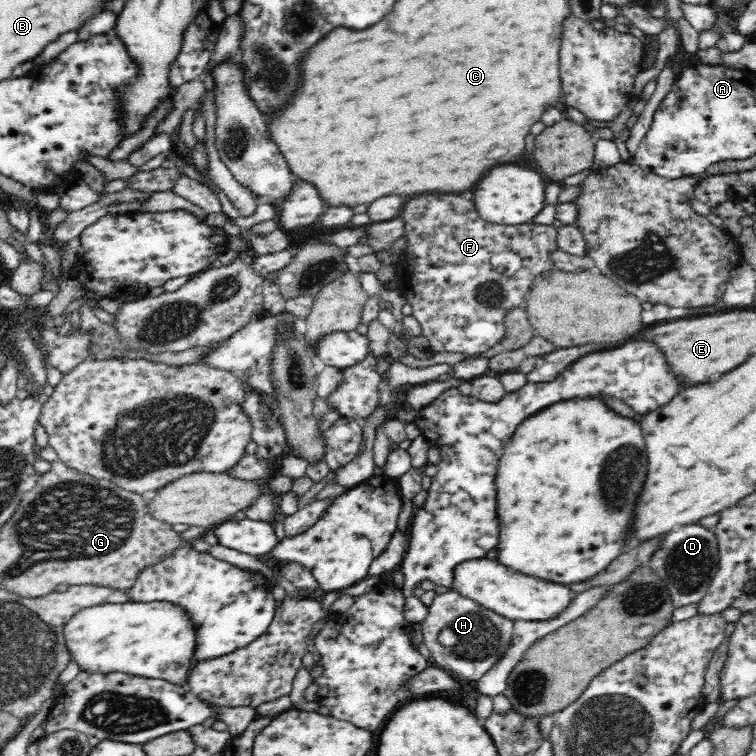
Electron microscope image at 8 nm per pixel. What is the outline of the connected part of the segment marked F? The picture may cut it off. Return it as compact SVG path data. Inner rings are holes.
M454 194L418 196L404 204L398 217L401 217L404 225L405 240L405 248L398 262L400 290L407 304L412 307L411 315L420 323L421 336L428 341L435 354L486 354L504 338L504 316L508 310L524 307L525 296L534 279L554 268L549 254L558 248L555 244L557 230L552 225L532 222L517 225L492 224L476 214L472 202ZM502 252L514 254L518 260L522 258L523 261L518 262L516 270L512 262L506 262L506 266L492 266L492 258Z

